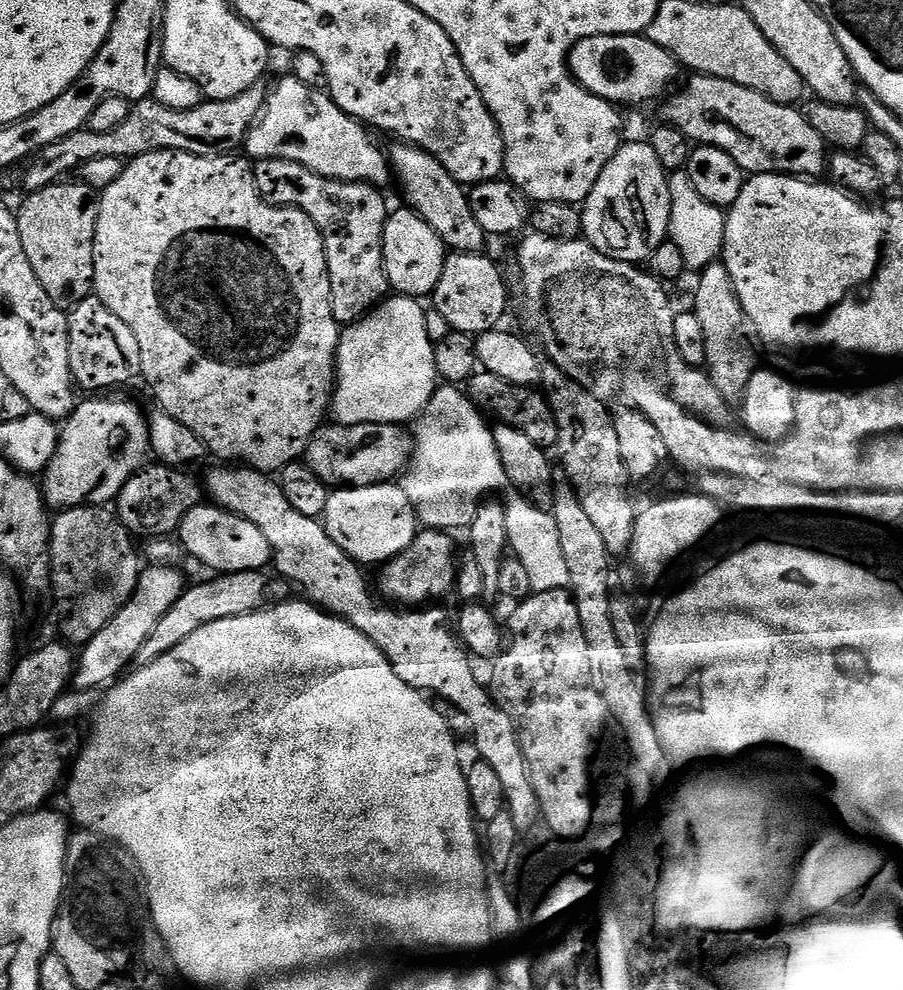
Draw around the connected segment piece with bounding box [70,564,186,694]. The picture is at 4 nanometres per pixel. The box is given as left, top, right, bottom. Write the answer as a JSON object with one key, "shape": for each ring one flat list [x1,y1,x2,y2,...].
{"shape":[[157,564,141,571,138,586,132,597,122,606,122,610,118,610,118,614,114,614,114,618,110,618,110,622,106,622,106,626,102,626,102,630,98,630,98,634,94,634,94,638,90,638,88,643,79,649,70,681,71,687,77,693,85,694,84,692,92,692,100,687,103,689,125,675,126,669,135,661,138,650,142,650,146,638,150,638,154,626,158,626,162,616,183,594,186,579,184,580,180,571,176,566,163,568]]}

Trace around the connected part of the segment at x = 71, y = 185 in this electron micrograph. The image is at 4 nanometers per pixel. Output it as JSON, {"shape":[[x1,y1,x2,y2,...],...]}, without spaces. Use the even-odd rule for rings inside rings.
{"shape":[[64,178,45,188,27,193,16,212,18,238,22,238,22,250,26,250,26,262,34,270,34,278,50,294,54,301,63,301,67,292,79,284,87,285,92,270,92,226,90,215,90,189,79,179]]}

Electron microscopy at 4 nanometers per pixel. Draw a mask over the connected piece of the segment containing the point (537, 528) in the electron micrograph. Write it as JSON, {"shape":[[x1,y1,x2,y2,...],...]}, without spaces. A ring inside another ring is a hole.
{"shape":[[519,494,506,500,506,530,511,555,520,560,530,576,532,592,545,592,568,588,566,562,562,559,562,546,558,539,558,526,545,509,538,508]]}

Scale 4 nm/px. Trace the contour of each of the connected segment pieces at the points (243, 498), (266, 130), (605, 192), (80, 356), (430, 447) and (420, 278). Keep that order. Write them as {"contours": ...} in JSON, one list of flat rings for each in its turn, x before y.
{"contours":[[[247,466,220,467,224,468,216,468,209,474,208,484,206,480,207,499,217,508,225,508,227,512,242,516,246,522,254,522,266,542,270,542,274,568,280,571,277,573,299,591,301,588,315,607,330,616,339,616,354,630,366,634,366,638,382,650,394,674,398,674,406,686,458,706,458,710,470,718,470,740,480,751,477,752,479,759,490,762,502,781,506,810,514,818,516,829,524,834,527,828,535,826,536,820,538,824,541,819,538,794,534,794,514,722,496,705,491,691,480,685,472,669,473,661,450,627,450,616,436,608,440,606,420,606,415,610,401,610,396,606,379,608,377,597,374,592,372,597,368,589,365,569,340,549,319,519,298,514,298,510,286,502,286,494,282,494,275,479]],[[288,74,285,80,267,89,264,105,242,143,252,158,293,160,331,180,354,180,381,186,390,180,390,160,385,149,383,152,372,141,371,134,359,120,342,111,327,91,298,82,298,78]],[[647,142,621,143,600,171,595,186,582,205,582,236,601,252,615,260,639,265,647,261,654,245,665,239,668,231,668,176,658,162,658,154]],[[80,300,66,316,66,345,68,348,68,369,77,385,89,388,89,393,100,394,103,388,116,388,134,376,136,343,130,326,122,322,100,300]],[[445,383,437,387,428,405,414,421,414,447,412,463,408,465,402,476,402,487,406,498,410,498,412,509,416,511,416,519,428,530,463,529,472,523,472,514,480,507,482,501,491,492,508,484,506,474,502,470,502,462,498,458,498,450,494,446,492,428,484,420,479,408,468,399,457,385]],[[407,206,389,211,384,222,384,269,393,293,413,298,427,297,442,274,446,249,434,230]]]}

